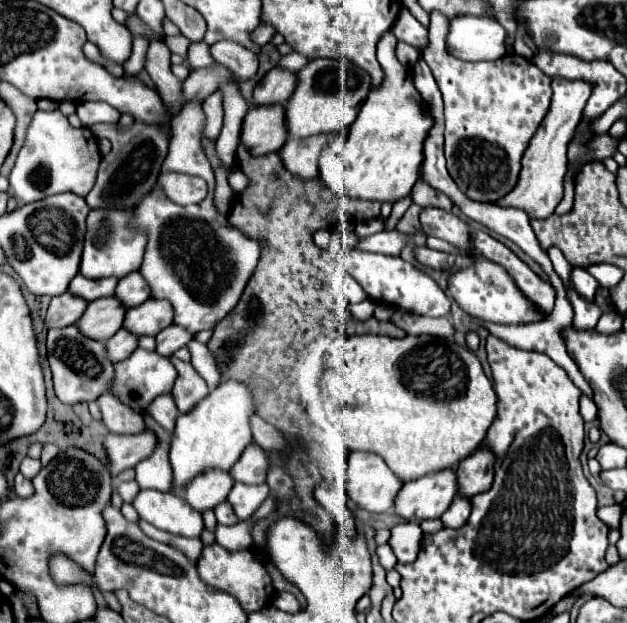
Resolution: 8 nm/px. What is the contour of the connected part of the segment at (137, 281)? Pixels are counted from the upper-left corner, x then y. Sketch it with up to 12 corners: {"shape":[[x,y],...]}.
{"shape":[[135,273],[119,279],[117,297],[131,309],[149,299],[145,279]]}

